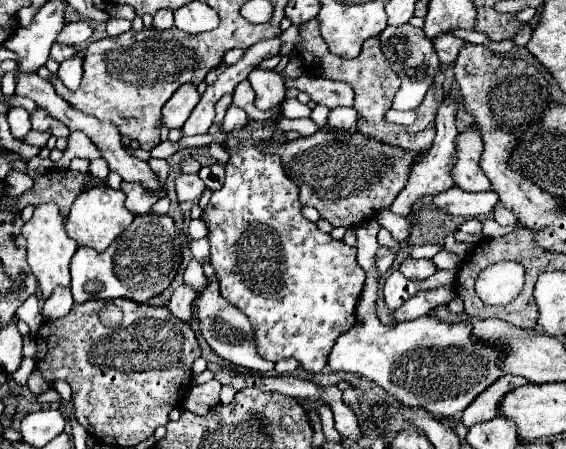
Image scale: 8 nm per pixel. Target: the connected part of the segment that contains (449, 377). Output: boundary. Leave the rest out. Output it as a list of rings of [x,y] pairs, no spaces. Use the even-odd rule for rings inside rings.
[[[368,219],[354,229],[358,265],[366,271],[364,293],[358,301],[358,317],[364,319],[364,325],[352,327],[336,339],[336,345],[328,356],[328,366],[332,371],[358,373],[376,381],[406,407],[428,409],[428,413],[440,419],[458,417],[486,387],[502,377],[498,367],[502,353],[492,349],[492,345],[480,345],[480,341],[472,337],[472,325],[468,323],[444,323],[432,315],[424,315],[412,321],[382,325],[376,319],[378,279],[374,253],[378,249],[378,229],[380,225],[376,219]]]

